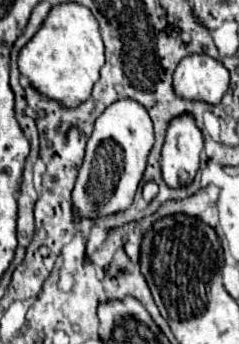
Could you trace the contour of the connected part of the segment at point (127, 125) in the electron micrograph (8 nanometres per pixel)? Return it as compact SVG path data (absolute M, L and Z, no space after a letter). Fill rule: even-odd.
M120 99L112 103L98 119L94 125L94 133L88 139L86 145L86 155L80 165L76 185L72 189L72 217L74 221L80 219L102 219L106 215L124 211L132 205L134 193L138 189L138 183L144 175L146 169L146 159L148 153L154 145L154 127L150 123L150 115L146 115L146 109L140 103L134 103L132 99Z

